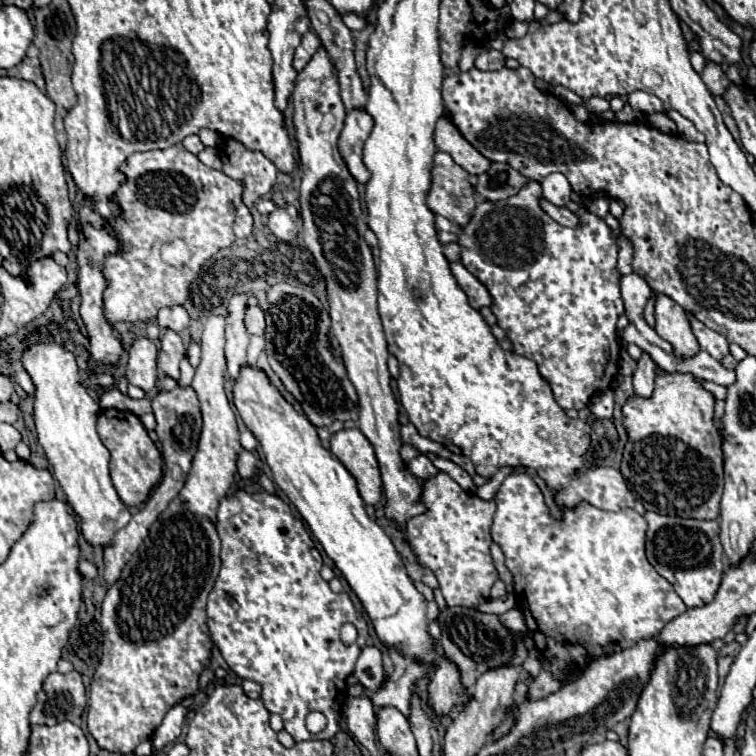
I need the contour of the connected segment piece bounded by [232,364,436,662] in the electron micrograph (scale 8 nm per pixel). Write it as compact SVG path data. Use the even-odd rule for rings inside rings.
M240 366L240 372L232 382L232 400L240 418L260 442L274 482L298 508L312 534L362 600L378 638L388 646L400 646L402 656L436 662L434 640L426 630L424 596L408 578L392 540L366 514L354 476L328 448L322 446L312 422L302 412L296 412L258 366Z

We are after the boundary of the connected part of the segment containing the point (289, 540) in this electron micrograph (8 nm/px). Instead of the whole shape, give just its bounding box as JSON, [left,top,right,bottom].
[208,490,368,742]

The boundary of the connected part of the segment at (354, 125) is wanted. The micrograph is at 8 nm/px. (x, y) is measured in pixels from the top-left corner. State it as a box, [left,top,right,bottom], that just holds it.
[338,110,372,184]

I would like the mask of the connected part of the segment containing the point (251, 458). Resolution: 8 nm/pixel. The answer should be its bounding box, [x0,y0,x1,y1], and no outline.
[236,450,258,478]

